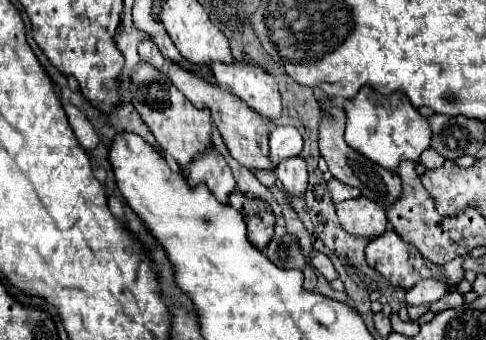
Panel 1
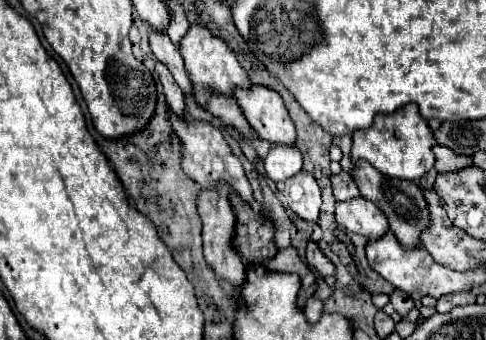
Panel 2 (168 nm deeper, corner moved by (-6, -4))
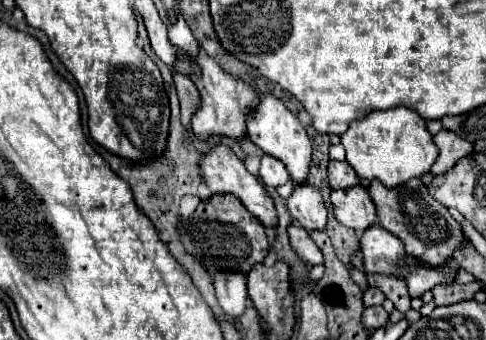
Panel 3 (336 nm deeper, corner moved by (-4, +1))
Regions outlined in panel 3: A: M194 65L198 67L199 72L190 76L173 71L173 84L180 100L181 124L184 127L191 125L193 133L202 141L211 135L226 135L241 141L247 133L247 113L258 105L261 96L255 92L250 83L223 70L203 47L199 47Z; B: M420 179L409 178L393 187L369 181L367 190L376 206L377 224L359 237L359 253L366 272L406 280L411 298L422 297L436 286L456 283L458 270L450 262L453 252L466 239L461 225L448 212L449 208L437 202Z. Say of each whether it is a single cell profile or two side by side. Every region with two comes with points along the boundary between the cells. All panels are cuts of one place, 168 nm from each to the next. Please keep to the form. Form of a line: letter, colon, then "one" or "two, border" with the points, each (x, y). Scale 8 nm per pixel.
A: two, border (189, 76), (199, 96), (199, 102), (191, 115), (191, 124)
B: two, border (377, 223), (393, 233), (410, 256), (422, 262), (427, 262), (432, 266), (449, 263)

